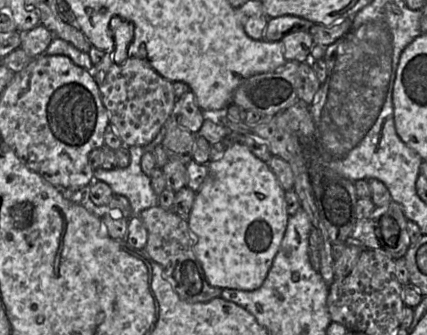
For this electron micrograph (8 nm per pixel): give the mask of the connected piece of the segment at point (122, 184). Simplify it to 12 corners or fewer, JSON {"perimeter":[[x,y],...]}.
{"perimeter":[[143,146],[128,147],[126,168],[94,171],[94,181],[128,199],[133,216],[159,203],[141,168]]}

